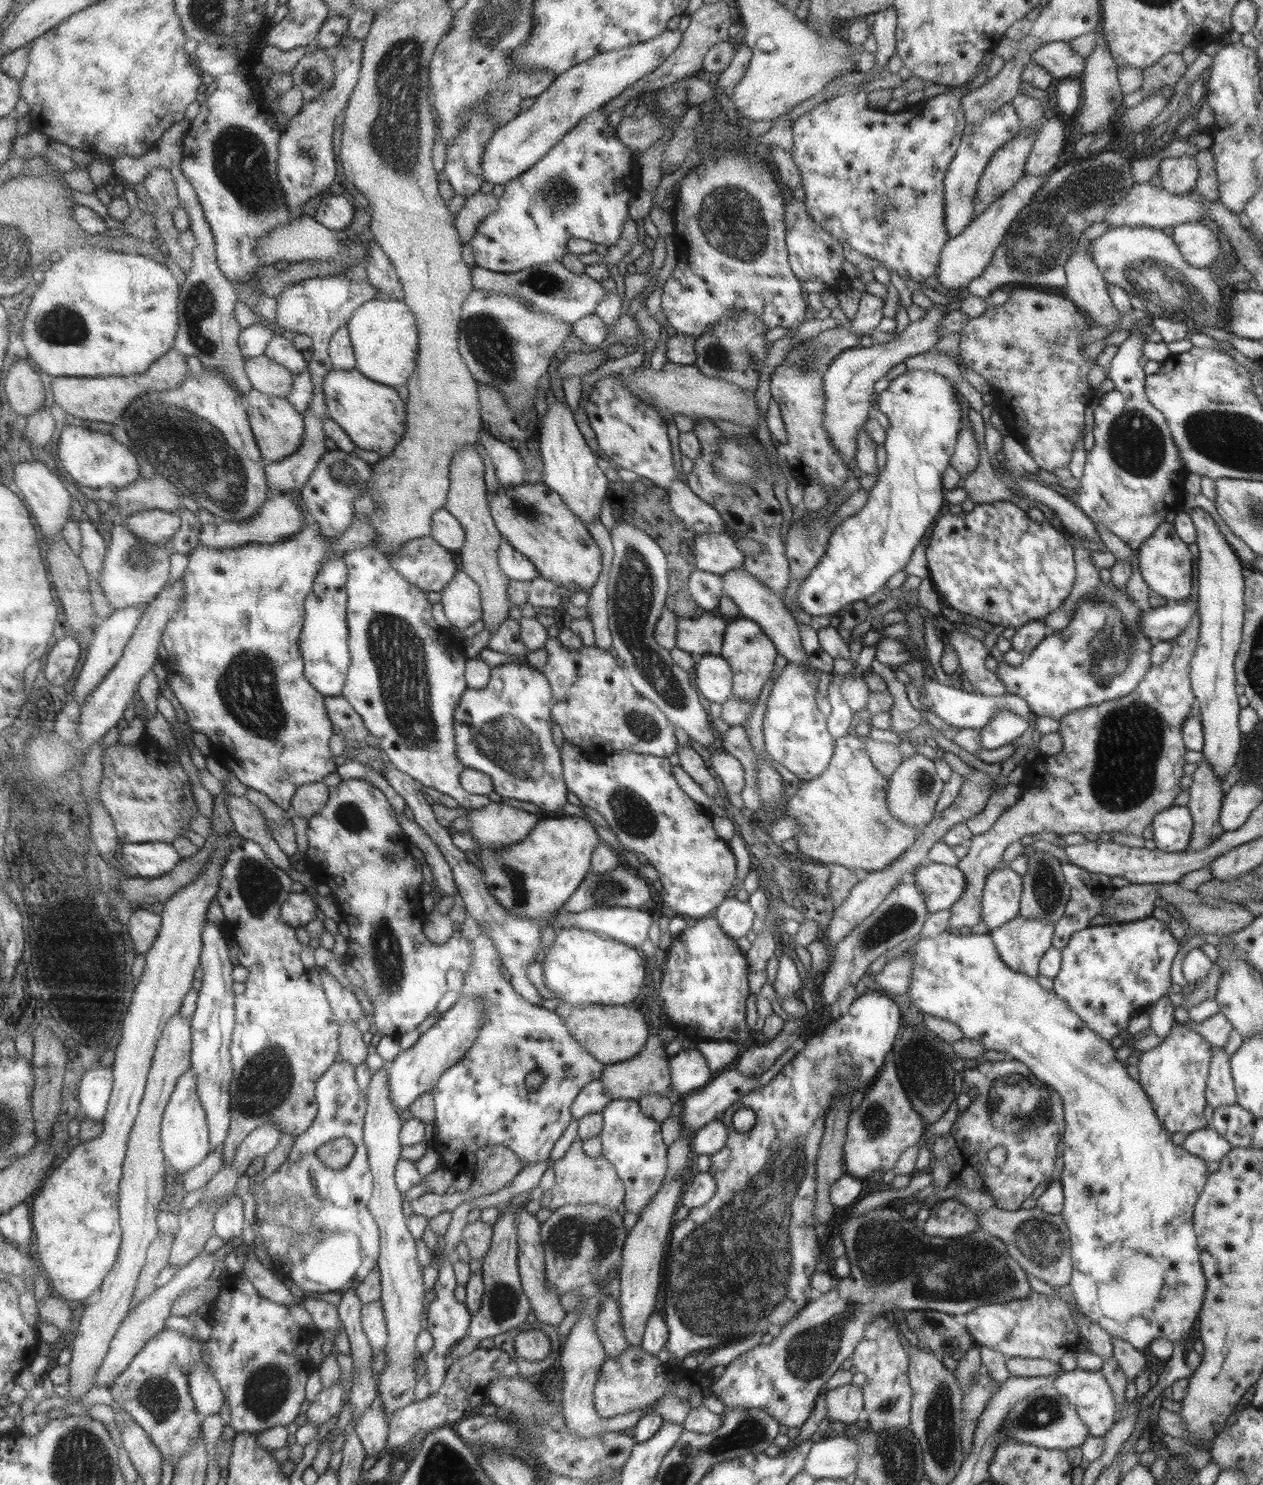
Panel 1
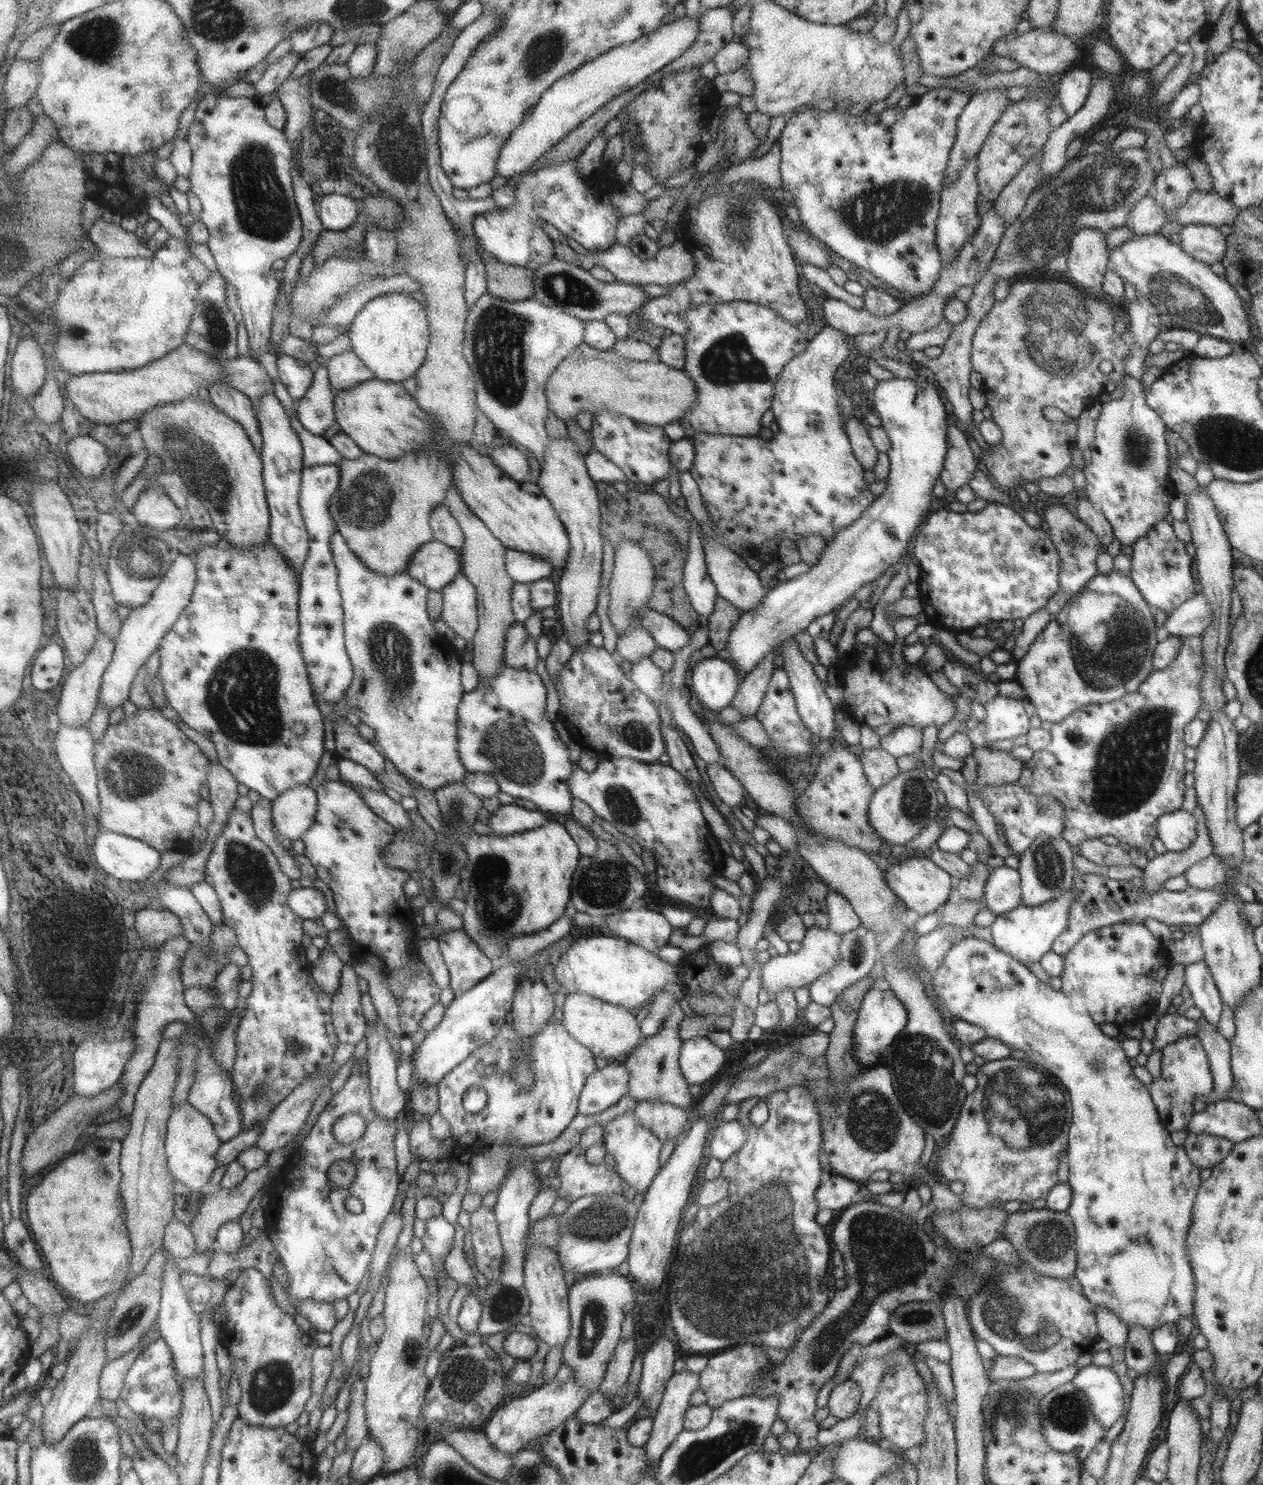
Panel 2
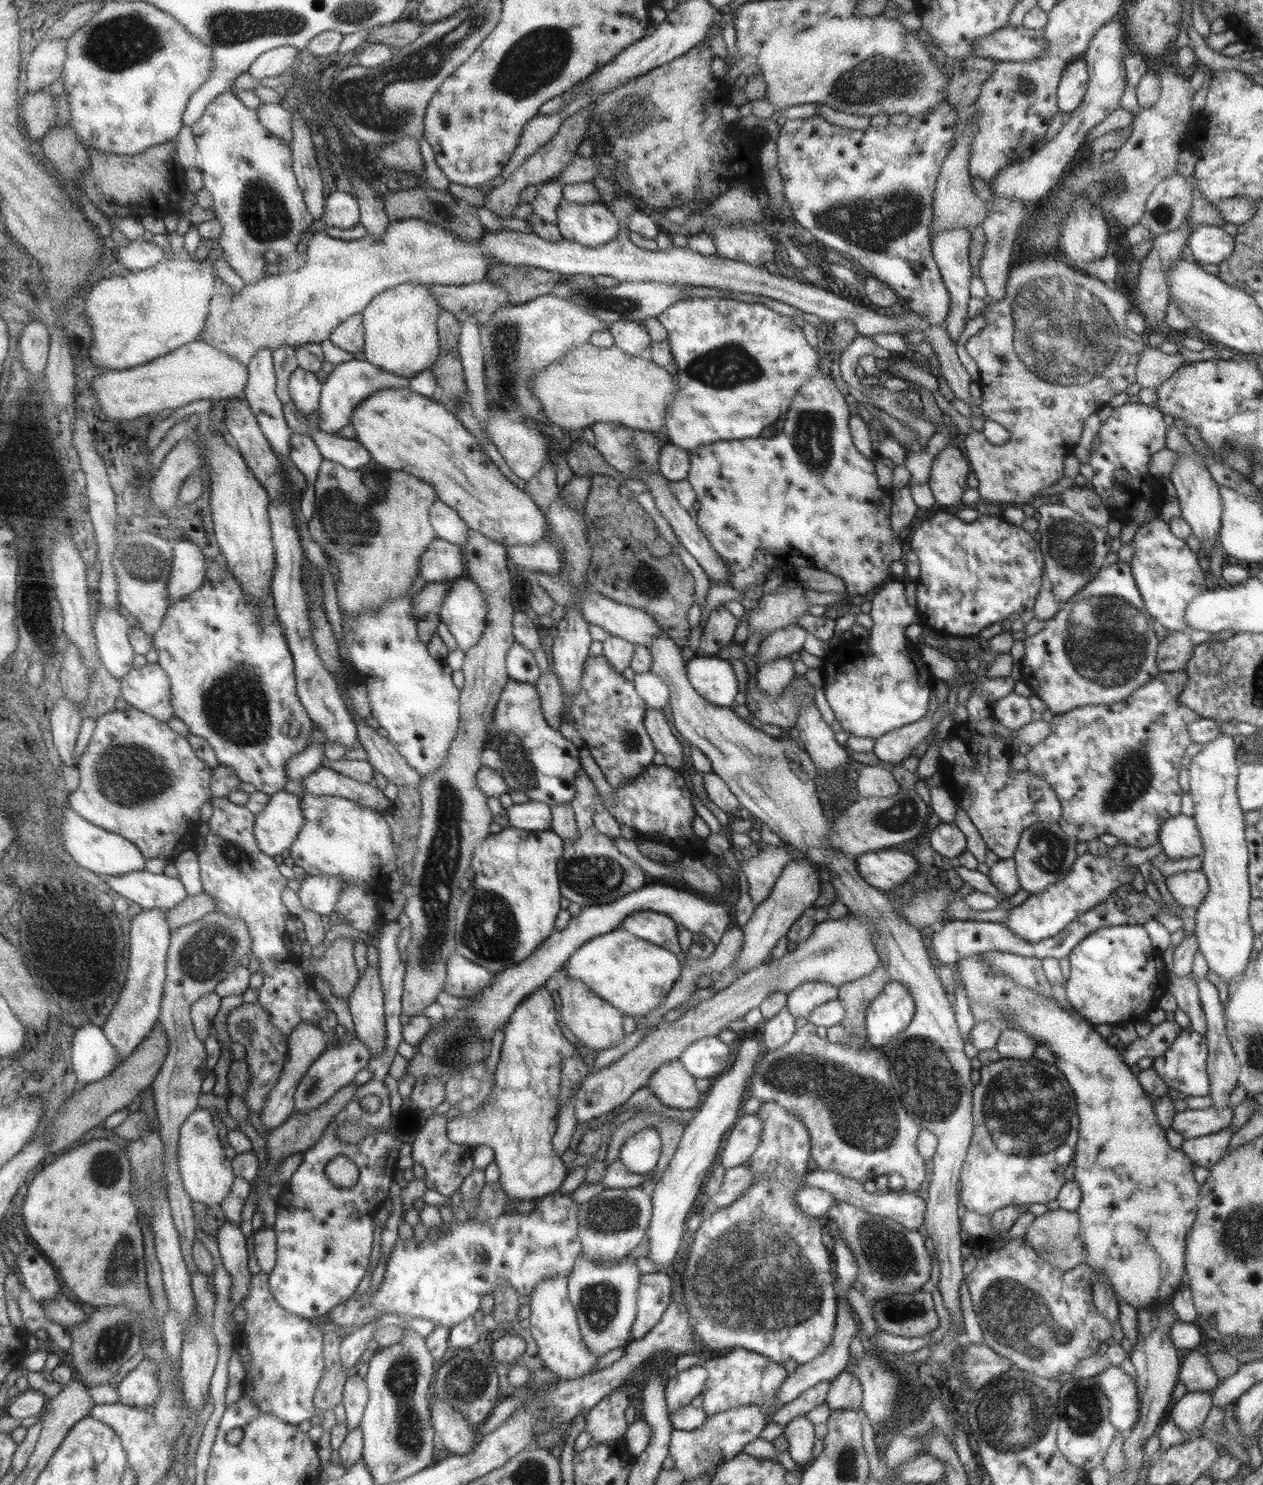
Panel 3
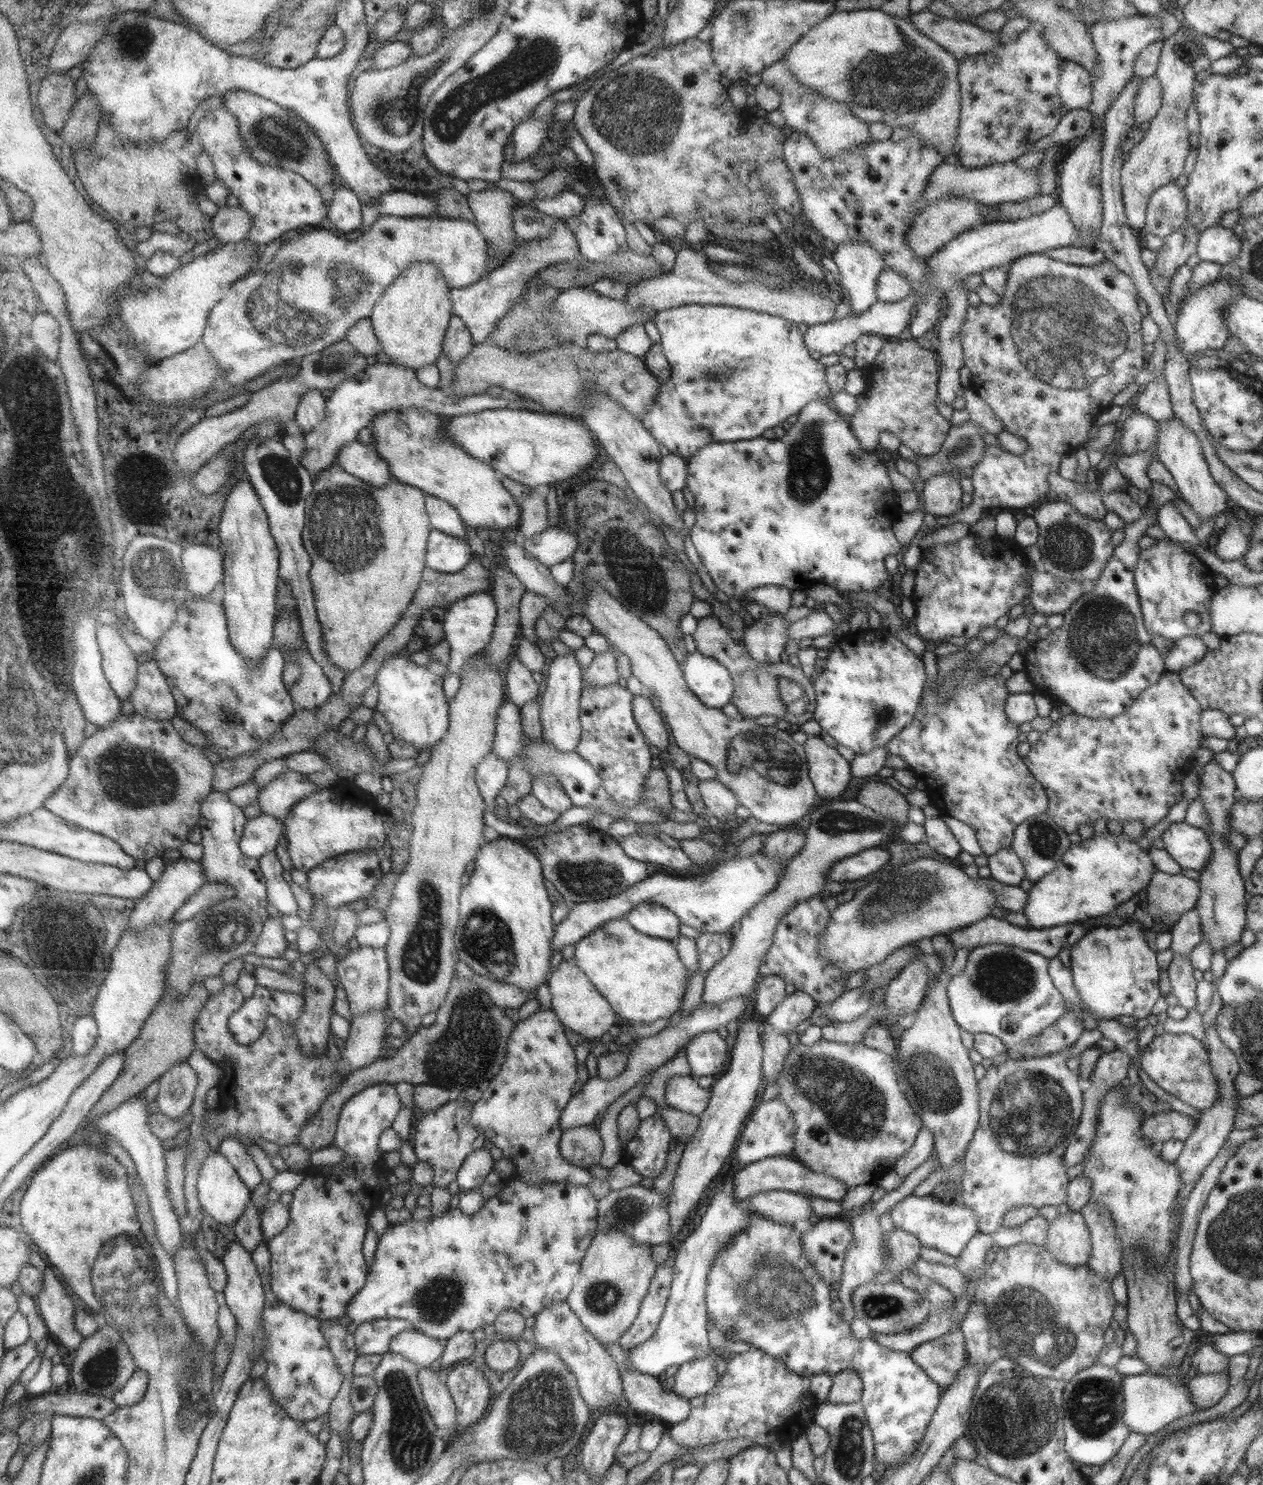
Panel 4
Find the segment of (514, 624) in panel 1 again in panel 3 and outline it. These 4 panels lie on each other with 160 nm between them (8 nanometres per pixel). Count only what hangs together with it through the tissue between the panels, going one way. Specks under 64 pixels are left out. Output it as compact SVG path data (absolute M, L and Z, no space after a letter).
M513 642L506 656L506 675L515 682L534 684L540 677L533 655L528 648Z

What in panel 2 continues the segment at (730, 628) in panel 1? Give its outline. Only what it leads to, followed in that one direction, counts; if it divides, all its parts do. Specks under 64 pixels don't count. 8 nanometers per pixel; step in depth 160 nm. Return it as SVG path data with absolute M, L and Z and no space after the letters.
M920 373L917 376L916 380L899 380L897 378L891 378L891 380L883 380L878 381L877 386L872 391L873 394L873 412L880 418L880 427L885 429L887 436L889 437L890 448L887 451L887 457L889 458L889 471L888 475L885 478L885 490L883 491L880 497L876 497L876 499L863 511L863 514L859 515L857 520L854 520L849 526L845 528L840 528L834 535L830 541L826 541L823 550L821 551L821 556L819 560L815 562L815 564L810 565L809 571L807 573L802 573L797 575L794 578L791 578L785 582L779 582L774 588L771 588L763 596L763 602L760 602L756 607L749 609L748 611L743 611L740 613L740 617L738 621L735 623L734 628L730 630L728 641L726 644L726 648L729 651L731 656L731 660L735 663L735 668L738 668L741 671L741 674L747 674L750 672L751 668L757 664L771 649L774 649L777 645L779 645L785 638L789 638L793 636L796 632L801 632L804 628L810 623L815 620L815 618L823 616L824 614L831 613L833 608L836 606L841 606L843 603L847 603L848 600L853 598L854 593L859 588L862 588L863 584L866 582L870 582L875 578L879 578L881 573L889 568L889 566L896 566L897 559L903 555L905 555L905 550L907 548L907 542L911 538L911 534L913 534L913 530L915 530L915 526L919 524L919 520L924 518L928 515L927 512L931 510L931 500L933 500L933 496L931 496L931 488L935 480L939 478L939 473L941 468L943 468L943 462L945 458L945 452L947 452L947 441L946 441L946 419L945 416L945 408L943 407L942 400L937 393L937 390L934 386L932 379L930 376L927 376L924 373Z

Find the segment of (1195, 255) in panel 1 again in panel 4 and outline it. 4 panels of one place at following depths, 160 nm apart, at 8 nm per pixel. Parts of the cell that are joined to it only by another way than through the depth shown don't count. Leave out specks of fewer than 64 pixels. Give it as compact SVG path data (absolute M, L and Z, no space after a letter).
M1217 224L1199 233L1196 254L1201 261L1227 264L1239 254L1239 251L1240 238L1230 228Z

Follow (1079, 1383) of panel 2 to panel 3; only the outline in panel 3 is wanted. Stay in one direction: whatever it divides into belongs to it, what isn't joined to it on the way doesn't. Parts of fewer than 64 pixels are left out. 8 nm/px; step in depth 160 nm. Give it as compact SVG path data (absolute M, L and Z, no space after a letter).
M1113 1365L1098 1372L1093 1378L1107 1397L1109 1422L1125 1435L1137 1423L1135 1419L1139 1417L1135 1379Z

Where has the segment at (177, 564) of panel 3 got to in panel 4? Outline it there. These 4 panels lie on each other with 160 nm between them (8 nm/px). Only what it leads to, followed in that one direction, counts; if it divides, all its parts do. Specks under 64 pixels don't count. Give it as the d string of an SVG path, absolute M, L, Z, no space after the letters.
M203 544L182 548L182 567L186 589L192 594L209 594L223 580L223 548Z

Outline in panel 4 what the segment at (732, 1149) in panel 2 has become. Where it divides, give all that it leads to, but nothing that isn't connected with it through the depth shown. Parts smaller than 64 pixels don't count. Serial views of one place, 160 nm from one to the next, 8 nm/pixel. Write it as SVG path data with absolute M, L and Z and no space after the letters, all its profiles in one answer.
M775 1097L769 1101L761 1101L755 1110L749 1116L749 1120L745 1122L739 1142L737 1142L737 1150L735 1159L731 1162L737 1168L757 1162L763 1158L771 1156L789 1157L793 1153L795 1144L794 1122L792 1121L790 1110L779 1097Z

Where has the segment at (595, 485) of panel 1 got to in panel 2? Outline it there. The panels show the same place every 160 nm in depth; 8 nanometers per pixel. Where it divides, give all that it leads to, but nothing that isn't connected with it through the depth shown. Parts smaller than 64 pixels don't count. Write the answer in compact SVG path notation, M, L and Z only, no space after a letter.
M570 438L551 440L543 453L543 465L536 484L549 500L556 516L566 530L569 545L564 569L560 572L557 606L559 607L563 636L572 652L589 640L586 620L595 612L601 572L601 543L599 499L595 481L588 475L583 455L575 449Z

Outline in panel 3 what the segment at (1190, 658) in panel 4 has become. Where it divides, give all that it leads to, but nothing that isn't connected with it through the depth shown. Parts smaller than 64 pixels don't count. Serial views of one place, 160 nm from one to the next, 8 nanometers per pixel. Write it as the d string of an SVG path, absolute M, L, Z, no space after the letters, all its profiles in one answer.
M1169 631L1167 637L1158 643L1157 668L1161 672L1184 670L1193 649L1194 645L1189 639L1189 632Z

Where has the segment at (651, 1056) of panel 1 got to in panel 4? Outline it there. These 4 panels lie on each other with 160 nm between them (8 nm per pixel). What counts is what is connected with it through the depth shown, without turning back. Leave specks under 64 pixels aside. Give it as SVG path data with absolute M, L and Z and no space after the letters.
M690 1075L670 1077L664 1088L664 1100L669 1107L696 1117L703 1114L709 1099L710 1089L701 1088Z

